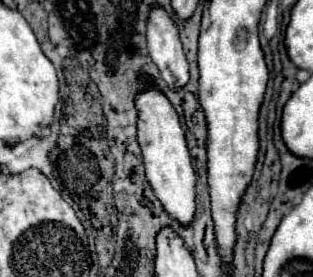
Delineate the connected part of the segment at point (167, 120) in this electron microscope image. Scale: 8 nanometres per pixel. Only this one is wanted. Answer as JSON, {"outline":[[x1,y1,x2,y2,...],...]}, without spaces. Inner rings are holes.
{"outline":[[148,78,144,88,136,94,136,110,138,110,138,144,142,148,146,178,164,204,164,208,180,220,184,226,192,222,196,202,194,202,194,186,196,172,192,168,190,152,186,146,186,136,180,126,180,118,172,106,172,102,158,90,158,86]]}

